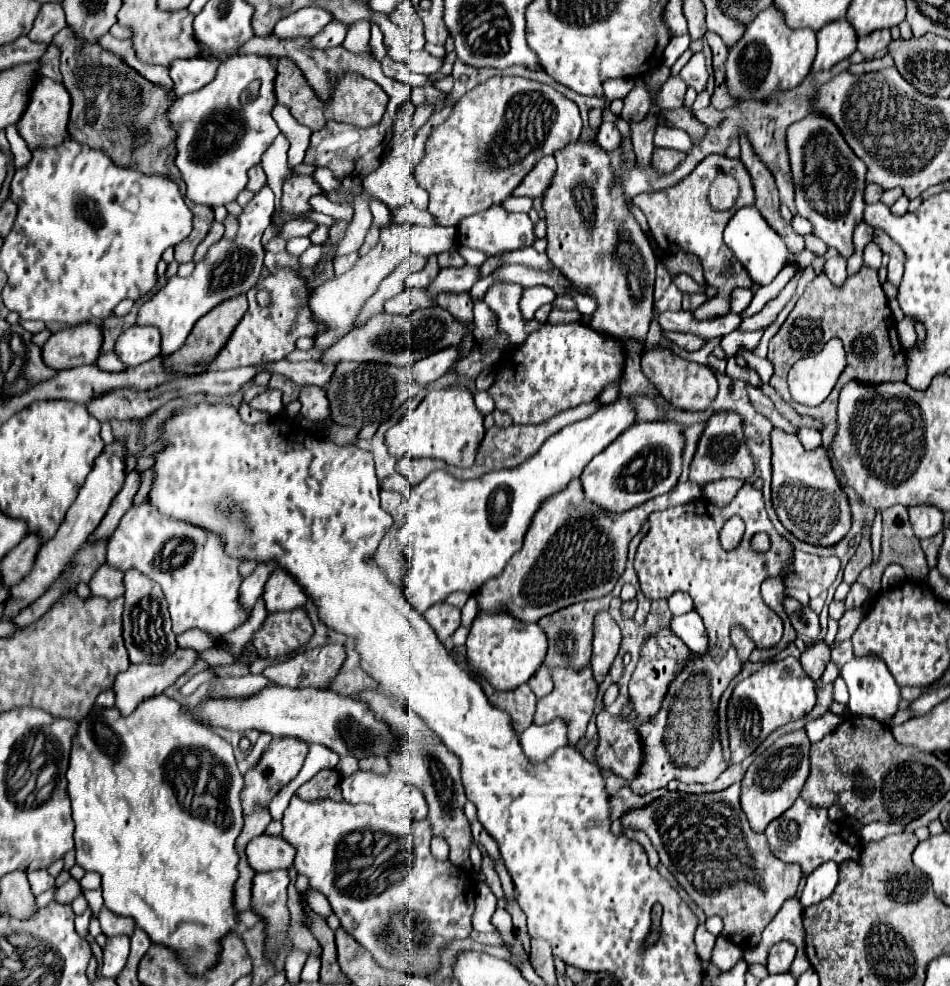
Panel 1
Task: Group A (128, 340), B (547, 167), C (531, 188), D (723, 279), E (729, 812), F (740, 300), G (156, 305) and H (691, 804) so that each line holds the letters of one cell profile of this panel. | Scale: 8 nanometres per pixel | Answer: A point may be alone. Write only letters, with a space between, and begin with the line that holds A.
A
B C
D
E H
F
G

